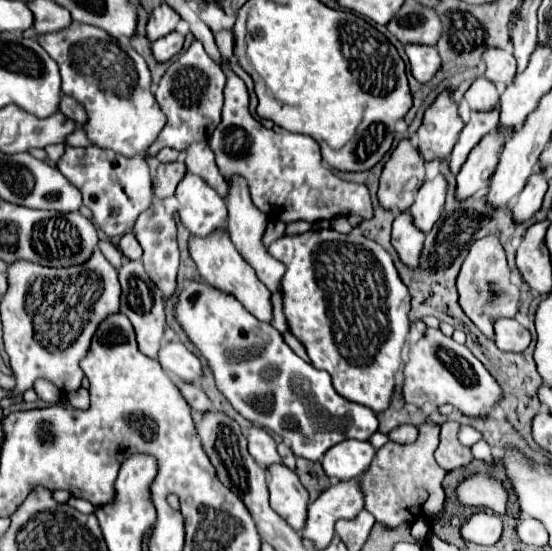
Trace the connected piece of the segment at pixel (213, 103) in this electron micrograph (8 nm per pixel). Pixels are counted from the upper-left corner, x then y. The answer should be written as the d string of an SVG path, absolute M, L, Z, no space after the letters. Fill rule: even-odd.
M195 41L185 53L171 61L155 91L157 103L167 115L167 125L161 131L159 139L151 145L149 155L157 155L157 151L163 147L173 147L183 153L191 143L207 141L211 137L211 131L215 131L221 121L225 81L225 73L217 63L211 63L211 57L207 57L199 41Z

